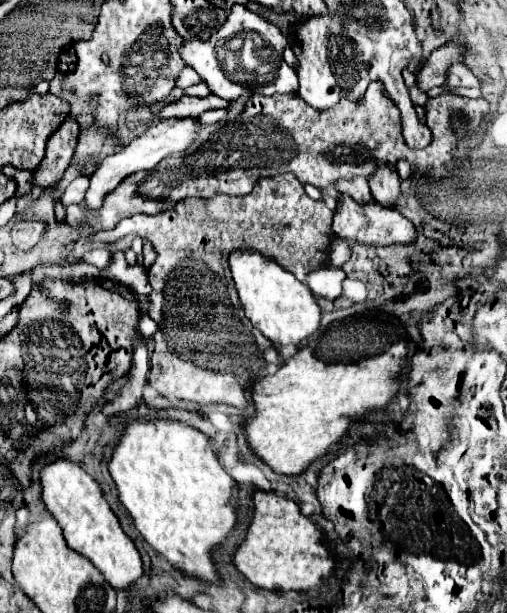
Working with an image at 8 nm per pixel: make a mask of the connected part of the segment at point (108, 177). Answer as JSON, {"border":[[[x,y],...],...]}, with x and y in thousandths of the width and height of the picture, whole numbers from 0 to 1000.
{"border":[[[371,189],[371,192],[331,192],[331,196],[316,196],[312,202],[300,202],[284,219],[268,222],[252,235],[249,245],[205,258],[205,264],[193,271],[193,277],[178,290],[178,303],[174,303],[174,313],[170,313],[170,323],[166,323],[170,339],[197,339],[205,320],[213,313],[221,313],[229,307],[229,300],[237,300],[237,294],[245,294],[249,287],[256,287],[264,281],[280,281],[280,277],[304,277],[308,268],[320,258],[367,248],[383,235],[387,222],[394,219],[394,209],[398,209],[398,202],[379,189]]]}

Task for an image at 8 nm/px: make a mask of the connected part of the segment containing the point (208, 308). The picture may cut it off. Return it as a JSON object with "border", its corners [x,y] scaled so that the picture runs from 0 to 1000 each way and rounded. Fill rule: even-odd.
{"border":[[[552,284],[540,290],[513,290],[489,320],[434,316],[418,326],[363,323],[335,343],[245,356],[229,372],[174,385],[181,395],[221,398],[241,388],[241,382],[260,378],[296,392],[312,411],[312,421],[300,431],[300,444],[292,444],[300,467],[296,486],[304,493],[296,515],[316,532],[304,545],[308,571],[300,577],[292,626],[331,649],[371,653],[387,659],[450,659],[462,666],[485,666],[497,653],[493,636],[485,633],[493,633],[497,620],[505,620],[509,597],[521,597],[525,587],[517,577],[521,571],[536,568],[536,558],[521,551],[481,515],[481,502],[469,493],[465,470],[450,444],[450,418],[465,405],[497,405],[552,427],[560,437],[568,434],[568,444],[576,444],[592,460],[604,460],[604,450],[615,440],[635,437],[647,424],[643,411],[651,411],[647,405],[659,388],[655,352],[659,346],[635,326],[615,326],[604,316],[600,300],[584,294],[584,287]],[[308,581],[339,581],[339,587],[308,587]]]}

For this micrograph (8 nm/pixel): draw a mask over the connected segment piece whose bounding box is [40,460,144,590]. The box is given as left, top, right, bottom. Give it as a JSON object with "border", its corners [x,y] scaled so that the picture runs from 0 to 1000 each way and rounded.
{"border":[[[110,750],[79,770],[79,786],[83,816],[99,838],[114,848],[134,891],[154,904],[166,904],[166,910],[174,910],[209,940],[209,949],[225,962],[252,962],[284,940],[276,900],[241,865],[189,783],[181,783],[154,757],[138,750]]]}

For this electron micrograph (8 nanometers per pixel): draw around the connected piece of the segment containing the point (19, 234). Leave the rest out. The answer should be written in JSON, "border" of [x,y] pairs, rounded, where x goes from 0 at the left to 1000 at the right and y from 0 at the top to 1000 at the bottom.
{"border":[[[39,362],[28,375],[24,375],[24,392],[36,405],[43,408],[59,408],[83,385],[87,378],[87,365],[83,362]]]}

